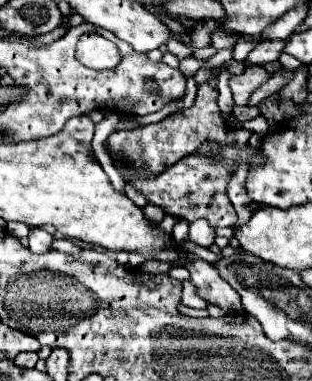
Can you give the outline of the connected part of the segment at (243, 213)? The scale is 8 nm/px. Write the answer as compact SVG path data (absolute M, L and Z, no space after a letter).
M238 168L238 170L234 172L230 184L228 184L228 196L230 196L230 200L234 202L234 208L236 208L236 212L238 212L238 224L248 222L250 216L252 216L252 210L250 210L250 206L248 206L252 200L250 200L248 194L246 194L246 174L248 174L246 168Z

